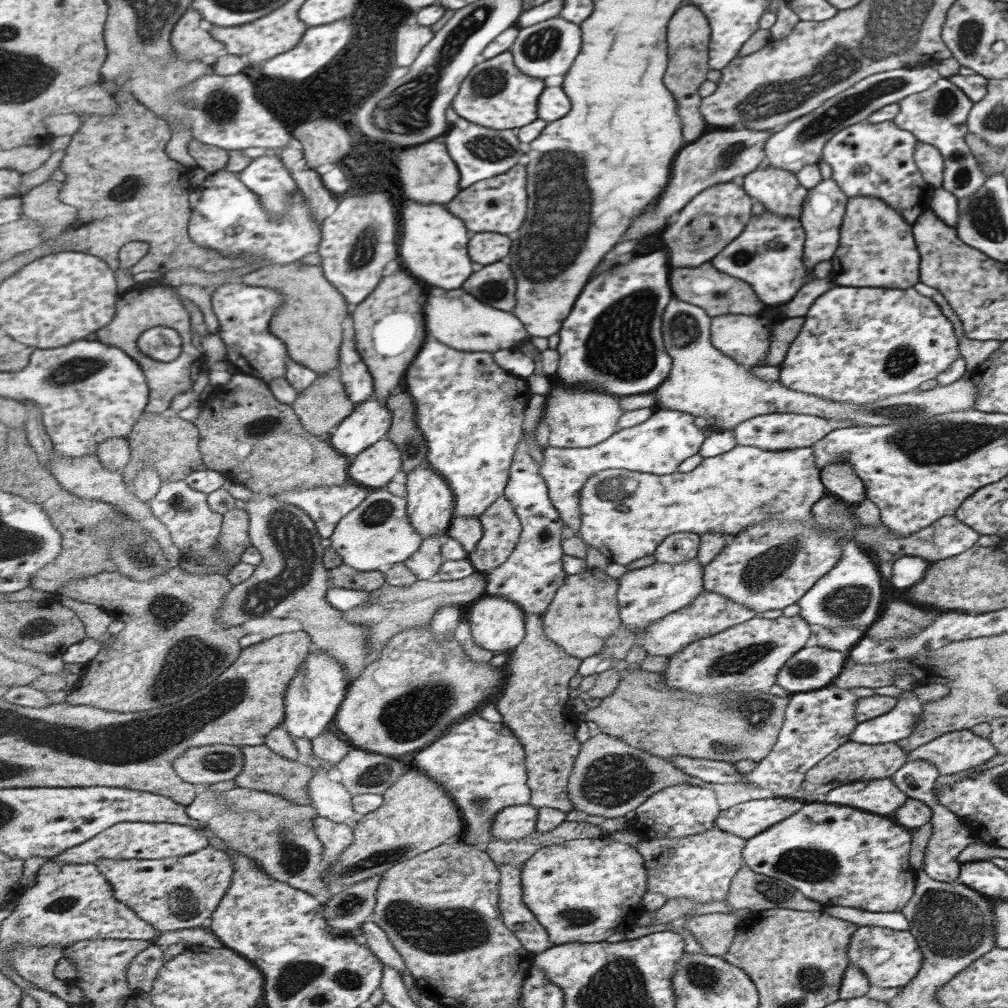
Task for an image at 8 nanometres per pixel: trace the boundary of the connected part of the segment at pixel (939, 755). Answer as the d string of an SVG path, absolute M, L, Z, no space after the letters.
M969 729L954 730L947 734L942 734L924 746L914 748L912 752L906 755L909 762L926 760L936 766L939 776L961 776L972 773L973 768L981 766L986 760L989 760L996 754L995 745L986 738L979 737Z

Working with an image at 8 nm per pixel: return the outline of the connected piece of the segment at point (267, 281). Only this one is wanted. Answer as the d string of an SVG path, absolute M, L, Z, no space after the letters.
M297 261L285 265L266 265L246 271L240 280L249 286L264 286L282 294L284 301L272 318L271 332L285 342L292 360L307 366L319 376L339 369L342 340L345 340L343 321L352 307L345 295L329 282L321 264Z

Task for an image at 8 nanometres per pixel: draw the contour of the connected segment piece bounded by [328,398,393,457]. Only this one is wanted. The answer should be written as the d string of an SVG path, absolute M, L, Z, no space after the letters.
M372 398L347 417L328 437L332 445L346 457L355 457L388 437L393 413L385 401Z

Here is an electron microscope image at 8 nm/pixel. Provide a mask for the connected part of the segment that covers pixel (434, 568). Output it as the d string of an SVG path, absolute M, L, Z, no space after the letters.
M441 535L424 538L420 549L405 564L418 576L418 580L432 579L445 564Z

